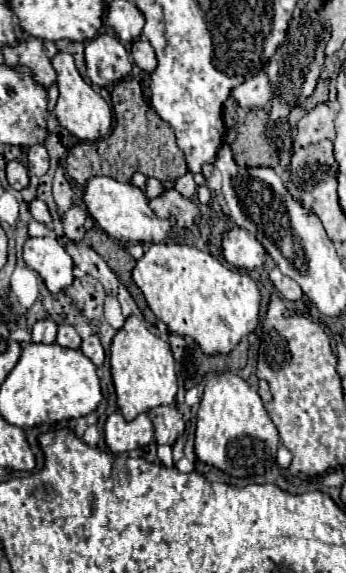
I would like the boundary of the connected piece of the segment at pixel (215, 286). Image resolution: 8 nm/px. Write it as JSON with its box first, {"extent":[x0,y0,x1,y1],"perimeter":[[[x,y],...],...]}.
{"extent":[133,242,261,356],"perimeter":[[[177,242],[151,244],[143,258],[137,260],[133,280],[169,332],[193,338],[209,356],[231,352],[259,322],[261,294],[255,280],[245,272],[227,268],[195,246]]]}

